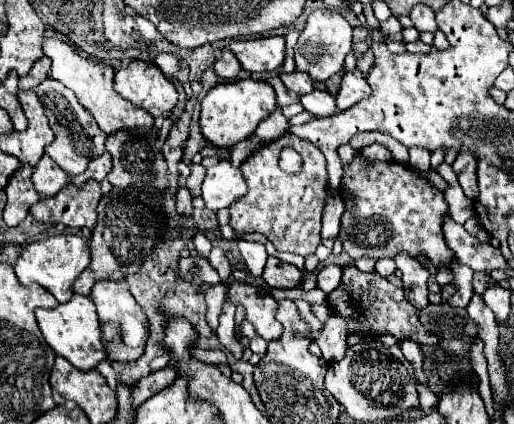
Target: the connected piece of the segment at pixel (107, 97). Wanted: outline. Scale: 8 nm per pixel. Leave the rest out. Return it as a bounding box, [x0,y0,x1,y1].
[42,37,154,133]

